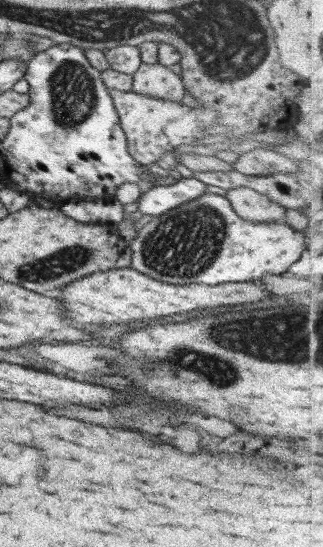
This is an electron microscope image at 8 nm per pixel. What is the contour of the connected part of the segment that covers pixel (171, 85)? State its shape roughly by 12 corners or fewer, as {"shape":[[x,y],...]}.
{"shape":[[142,63],[133,74],[138,94],[180,102],[180,75],[163,64]]}

